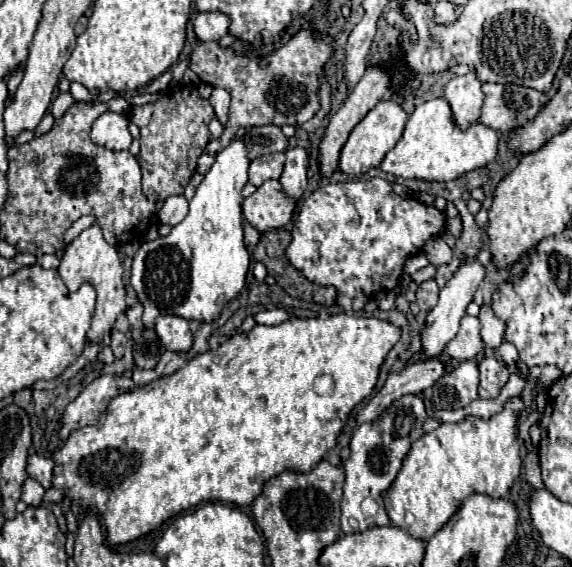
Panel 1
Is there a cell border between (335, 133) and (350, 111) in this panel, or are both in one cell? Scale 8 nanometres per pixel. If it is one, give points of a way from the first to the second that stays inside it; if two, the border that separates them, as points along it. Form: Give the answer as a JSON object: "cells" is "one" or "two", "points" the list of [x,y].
{"cells":"one","points":[[333,132]]}

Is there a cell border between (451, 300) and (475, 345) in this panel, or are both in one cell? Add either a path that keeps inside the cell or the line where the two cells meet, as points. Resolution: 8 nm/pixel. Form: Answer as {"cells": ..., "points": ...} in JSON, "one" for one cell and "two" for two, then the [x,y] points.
{"cells":"two","points":[[444,355],[445,348],[456,337],[461,320],[466,314]]}

